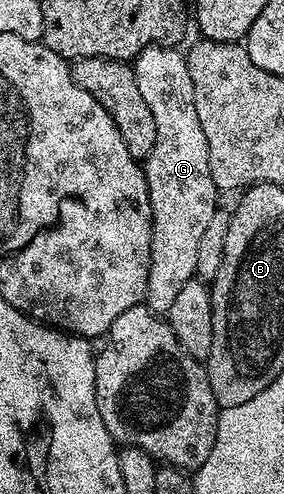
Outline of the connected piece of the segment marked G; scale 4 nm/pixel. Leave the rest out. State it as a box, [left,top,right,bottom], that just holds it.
[131,47,219,313]

